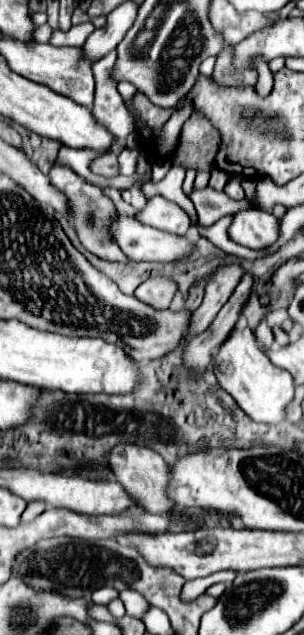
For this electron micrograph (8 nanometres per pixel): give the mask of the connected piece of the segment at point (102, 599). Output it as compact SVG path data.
M102 587L96 591L96 603L98 605L108 605L116 597L118 597L118 591L114 591L112 587Z

